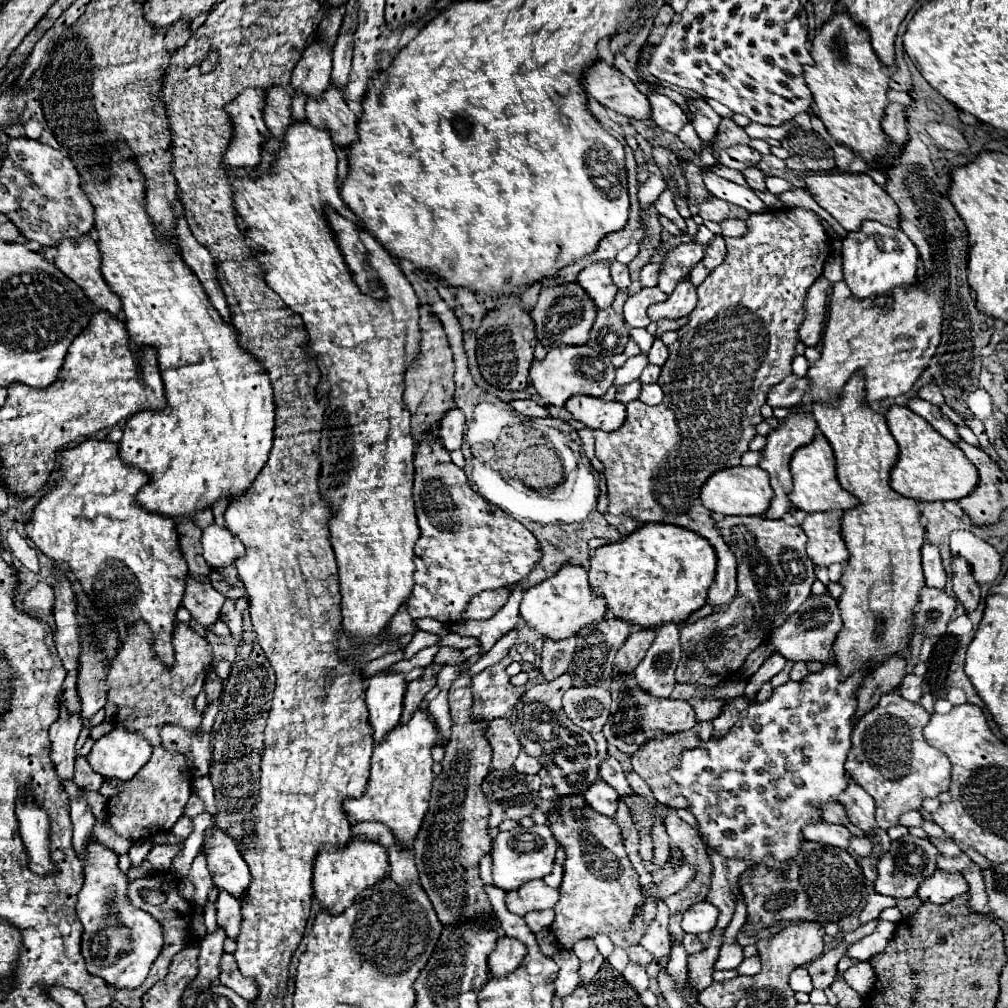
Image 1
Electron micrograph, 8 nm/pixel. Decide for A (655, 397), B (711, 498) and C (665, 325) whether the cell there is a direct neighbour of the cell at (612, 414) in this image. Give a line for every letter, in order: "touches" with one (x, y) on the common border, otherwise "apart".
A: apart
B: apart
C: apart

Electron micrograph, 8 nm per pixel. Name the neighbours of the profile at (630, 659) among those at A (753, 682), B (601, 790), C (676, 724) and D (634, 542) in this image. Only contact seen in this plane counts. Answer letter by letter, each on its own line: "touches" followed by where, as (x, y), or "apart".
A: apart
B: apart
C: touches (623, 672)
D: touches (646, 628)

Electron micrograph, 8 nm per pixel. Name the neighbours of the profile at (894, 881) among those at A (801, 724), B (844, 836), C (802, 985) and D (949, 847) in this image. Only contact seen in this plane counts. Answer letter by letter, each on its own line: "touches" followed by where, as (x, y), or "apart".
A: apart
B: apart
C: apart
D: touches (935, 845)

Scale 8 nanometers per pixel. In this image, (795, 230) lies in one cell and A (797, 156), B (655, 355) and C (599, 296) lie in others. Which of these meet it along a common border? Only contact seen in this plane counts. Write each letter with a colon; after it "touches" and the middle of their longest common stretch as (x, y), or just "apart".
A: apart
B: touches (667, 356)
C: apart

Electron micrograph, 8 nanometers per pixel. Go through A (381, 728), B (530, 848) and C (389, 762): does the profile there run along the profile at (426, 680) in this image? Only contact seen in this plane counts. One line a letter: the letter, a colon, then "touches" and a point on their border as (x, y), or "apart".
A: touches (402, 701)
B: apart
C: touches (410, 717)

